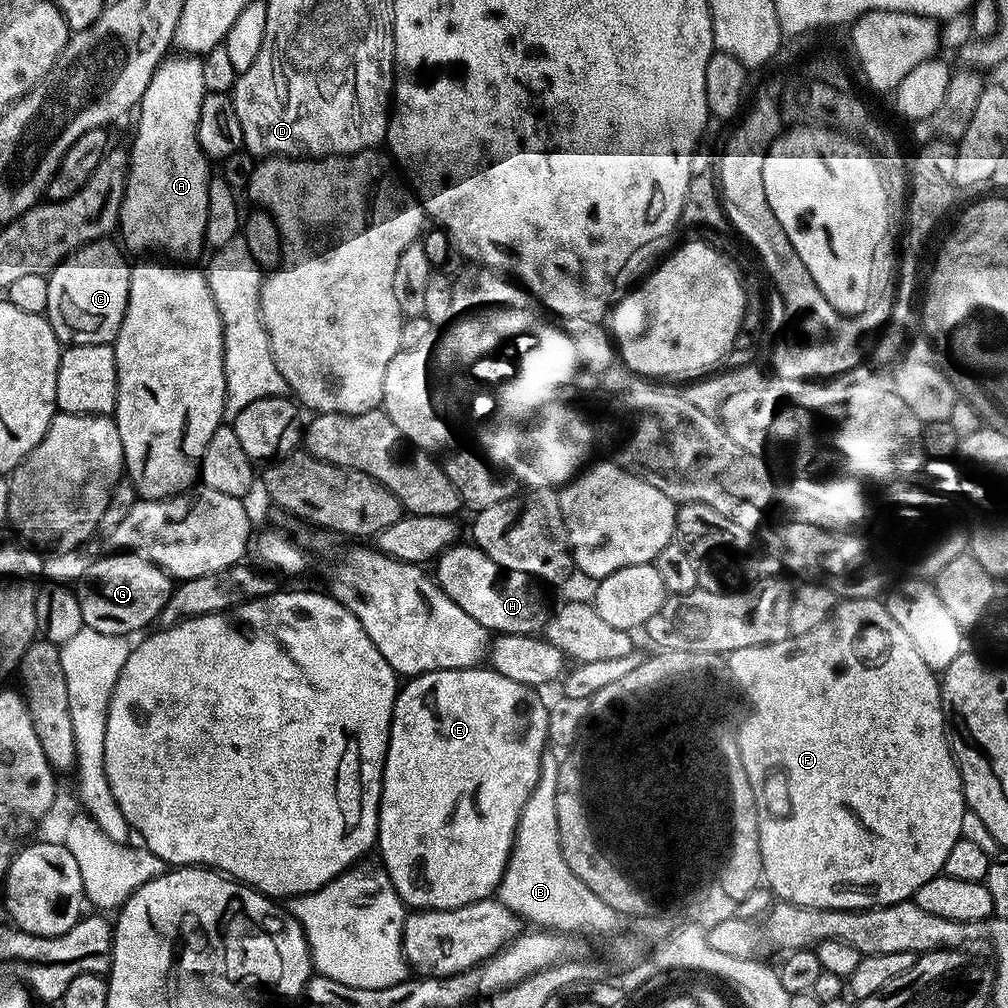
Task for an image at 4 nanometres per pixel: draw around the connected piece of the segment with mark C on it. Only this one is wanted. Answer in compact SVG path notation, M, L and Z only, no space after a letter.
M111 239L96 240L85 244L77 252L67 256L63 262L47 273L50 286L47 317L52 324L54 334L65 345L69 344L112 344L118 330L122 326L122 318L126 314L126 302L130 290L130 274L132 264L129 257L122 251L119 243L111 244Z

